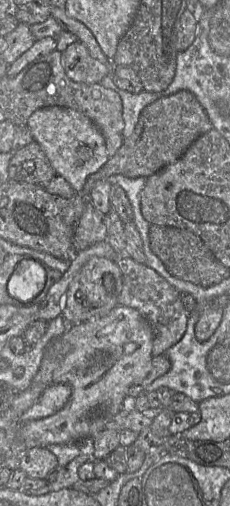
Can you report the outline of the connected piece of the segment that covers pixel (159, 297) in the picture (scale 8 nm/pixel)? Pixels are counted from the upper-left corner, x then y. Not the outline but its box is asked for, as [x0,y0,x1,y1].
[116,256,189,356]

